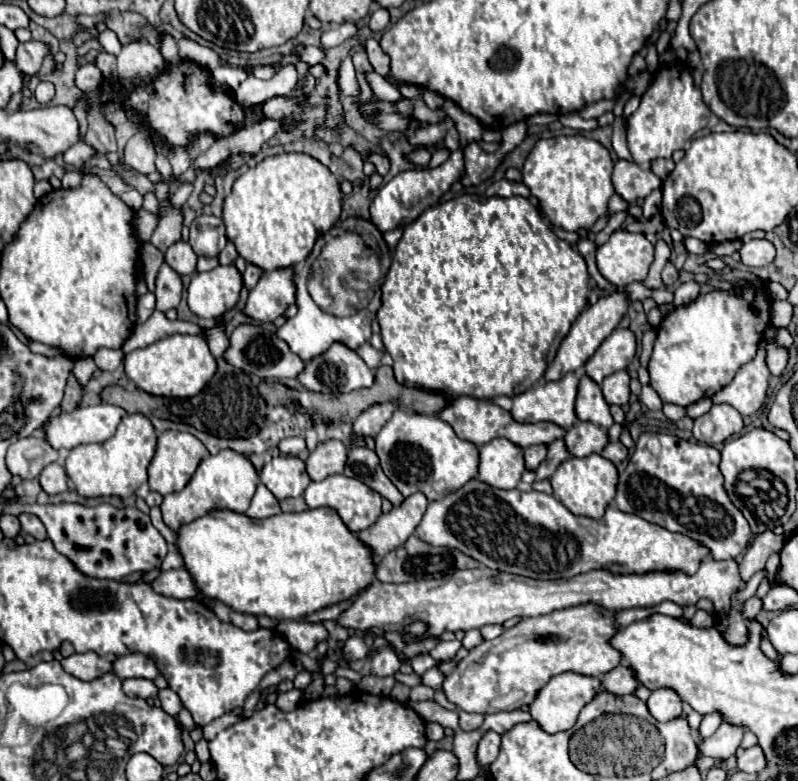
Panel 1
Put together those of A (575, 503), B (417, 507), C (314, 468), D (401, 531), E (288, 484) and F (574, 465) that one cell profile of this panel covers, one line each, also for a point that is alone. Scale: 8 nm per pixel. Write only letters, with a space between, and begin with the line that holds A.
A F
B D
C
E

